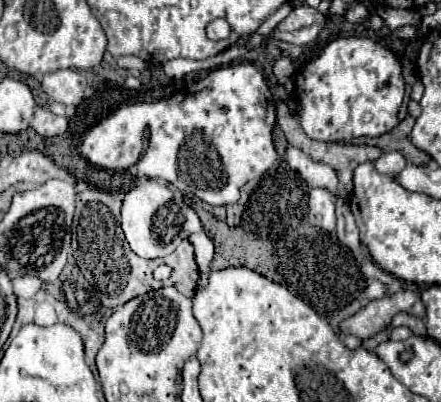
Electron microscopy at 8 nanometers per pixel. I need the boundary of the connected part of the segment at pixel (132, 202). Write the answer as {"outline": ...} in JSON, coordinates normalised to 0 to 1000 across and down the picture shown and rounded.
{"outline":[[[354,445],[317,450],[281,490],[274,517],[272,560],[281,570],[295,619],[313,639],[376,639],[385,634],[413,595],[426,595],[435,580],[458,575],[458,555],[440,520],[431,520],[408,480],[390,475],[376,455]]]}

